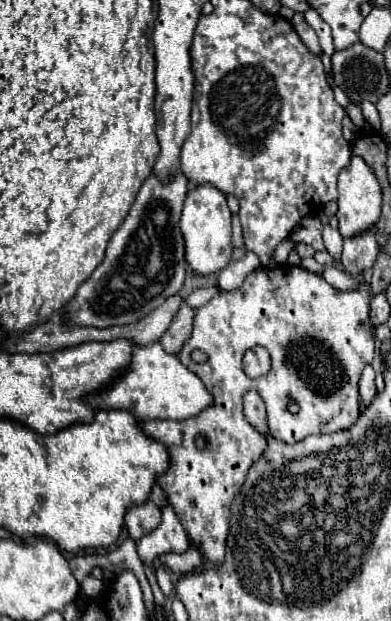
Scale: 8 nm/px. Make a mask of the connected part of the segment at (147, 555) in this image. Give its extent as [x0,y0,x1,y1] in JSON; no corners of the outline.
[137,507,191,563]

